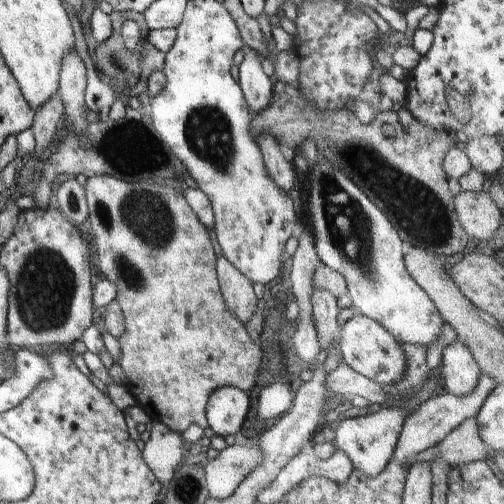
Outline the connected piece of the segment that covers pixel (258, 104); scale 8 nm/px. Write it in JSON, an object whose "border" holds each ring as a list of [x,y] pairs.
{"border":[[[247,45],[242,49],[244,60],[240,64],[239,86],[251,113],[262,112],[269,107],[273,96],[273,85],[262,69],[263,57]]]}

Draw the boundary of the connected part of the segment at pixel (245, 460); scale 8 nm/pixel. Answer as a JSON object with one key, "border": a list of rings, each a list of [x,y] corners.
{"border":[[[259,445],[228,446],[205,468],[209,497],[225,500],[232,496],[244,478],[262,461]]]}

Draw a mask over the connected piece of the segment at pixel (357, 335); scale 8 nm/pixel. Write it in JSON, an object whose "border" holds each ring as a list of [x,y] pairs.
{"border":[[[357,313],[341,326],[339,344],[342,362],[382,388],[400,383],[407,372],[407,357],[403,345],[380,322],[366,316]]]}

